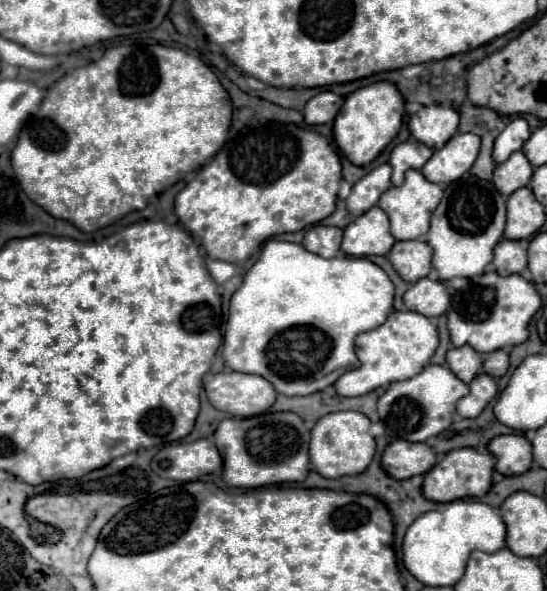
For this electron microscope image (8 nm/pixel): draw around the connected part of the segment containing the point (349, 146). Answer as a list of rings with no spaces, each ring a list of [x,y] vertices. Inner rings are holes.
[[[375,82],[351,92],[345,98],[345,104],[341,106],[333,126],[333,136],[339,150],[355,166],[371,164],[379,152],[397,136],[403,122],[403,112],[403,96],[391,82]]]

